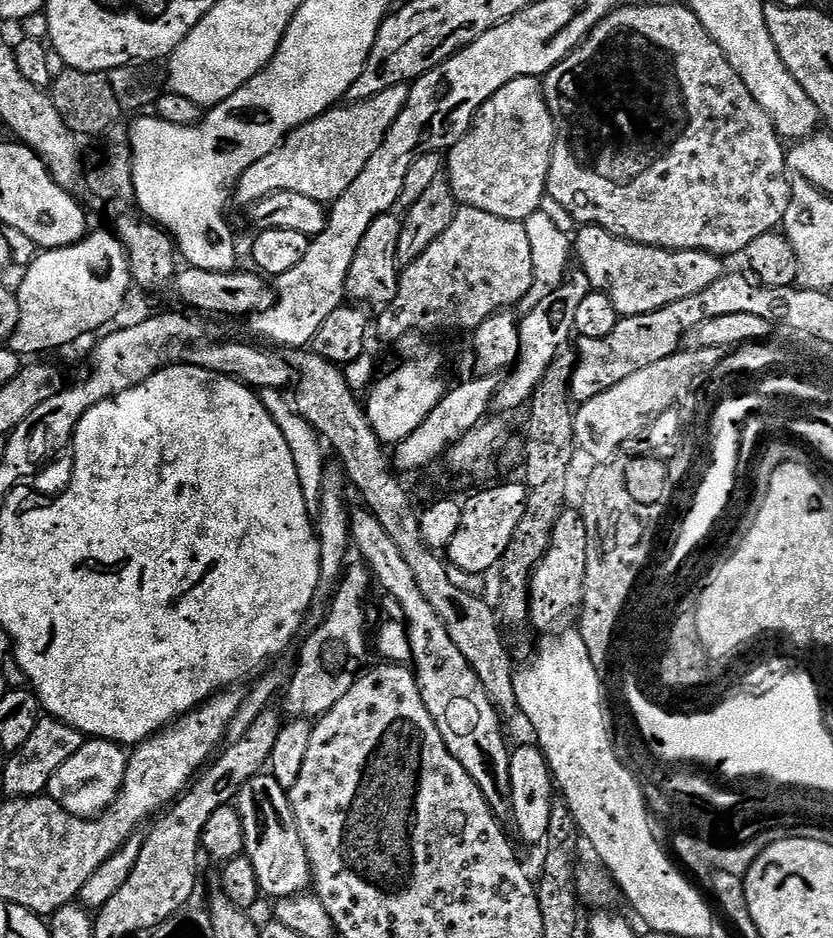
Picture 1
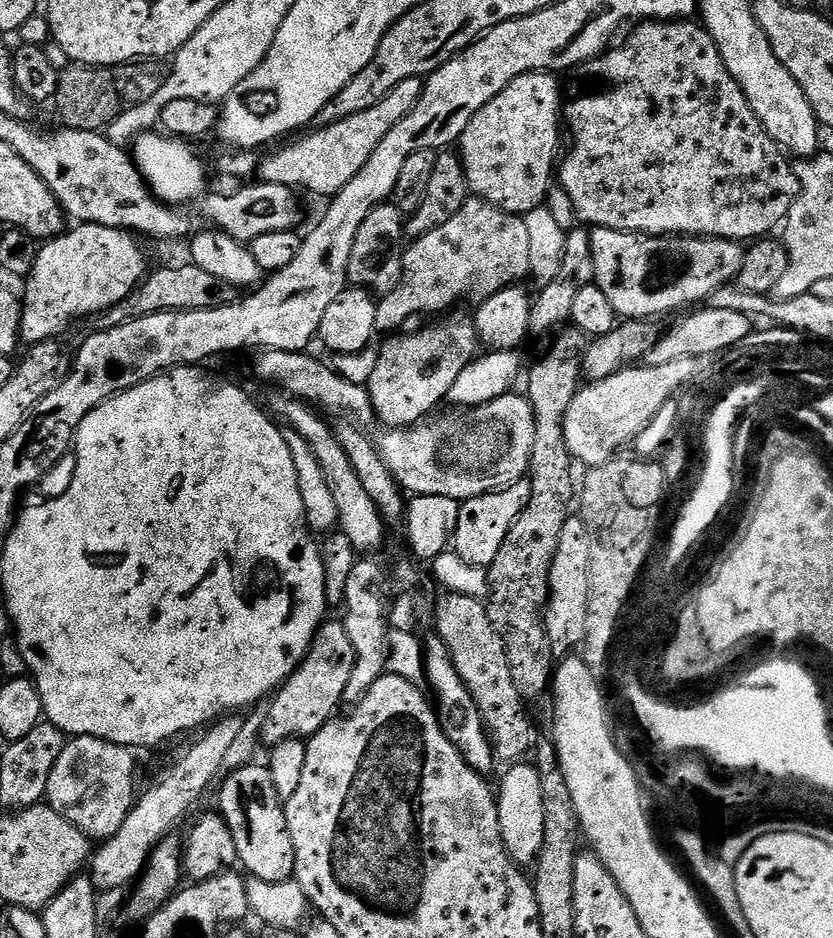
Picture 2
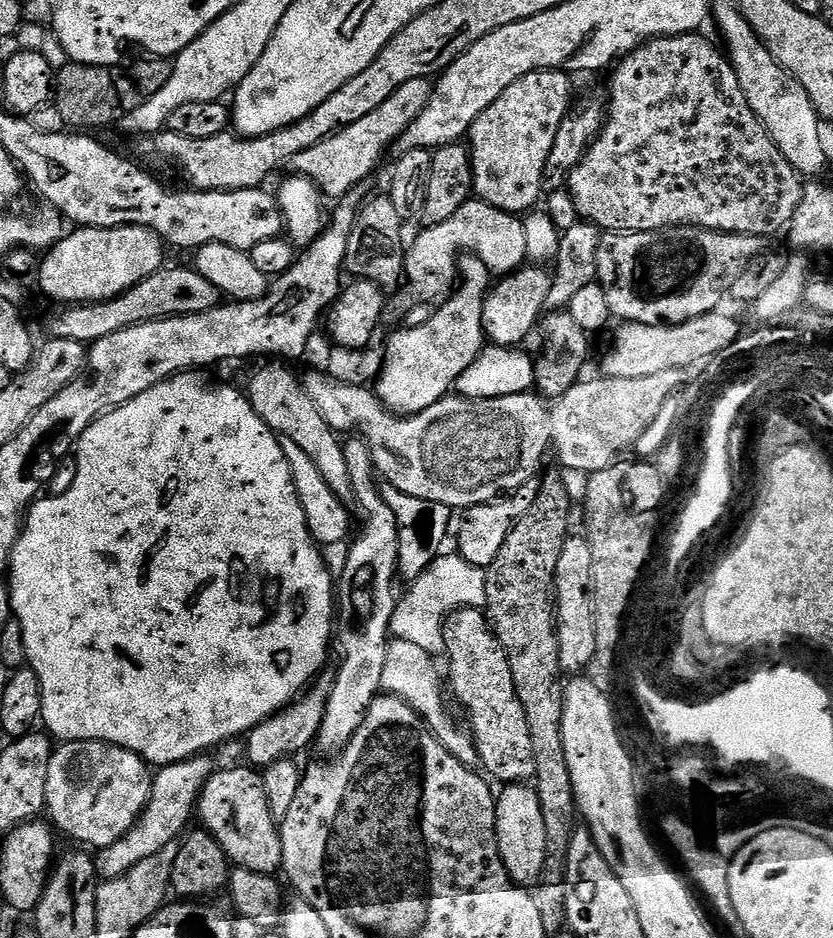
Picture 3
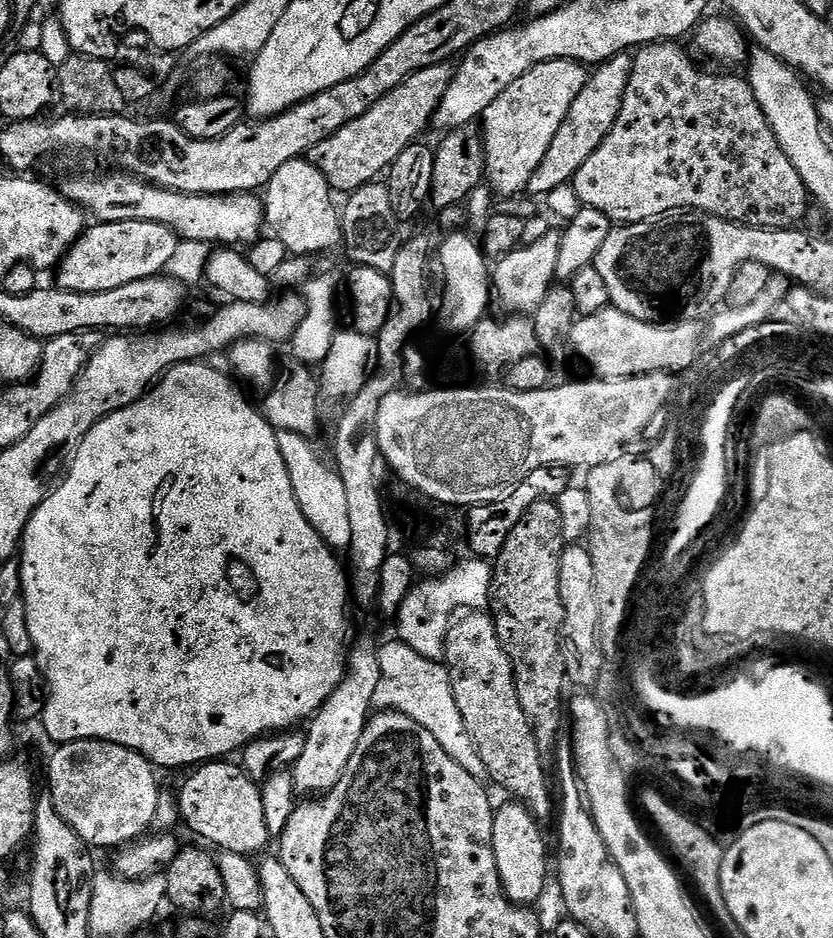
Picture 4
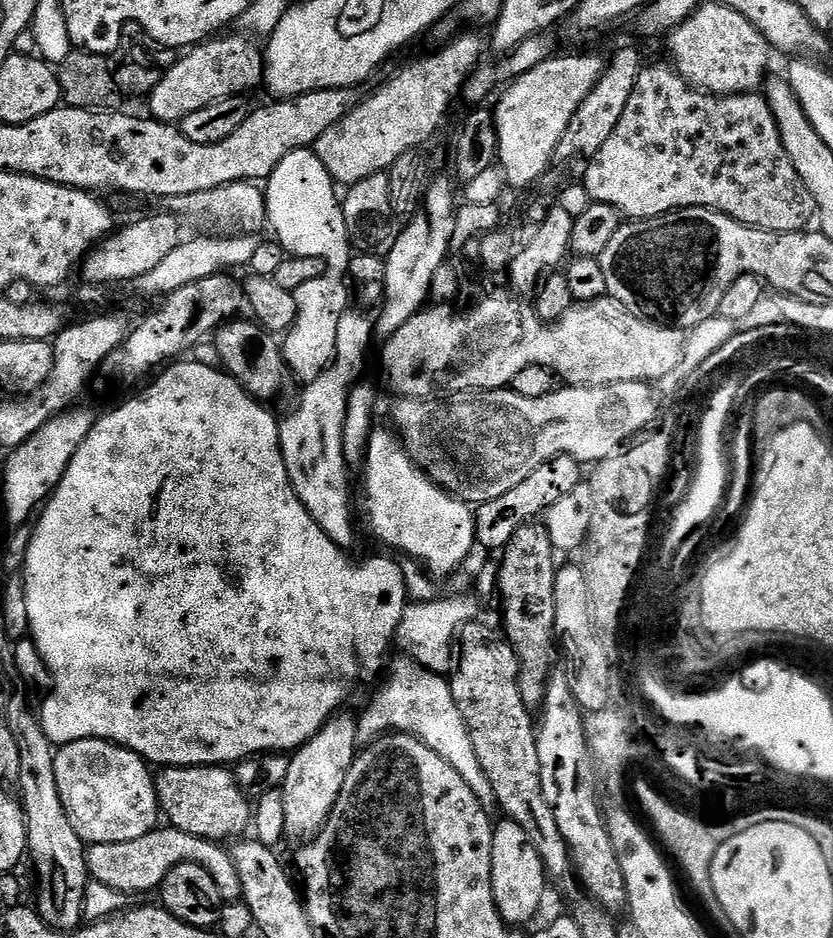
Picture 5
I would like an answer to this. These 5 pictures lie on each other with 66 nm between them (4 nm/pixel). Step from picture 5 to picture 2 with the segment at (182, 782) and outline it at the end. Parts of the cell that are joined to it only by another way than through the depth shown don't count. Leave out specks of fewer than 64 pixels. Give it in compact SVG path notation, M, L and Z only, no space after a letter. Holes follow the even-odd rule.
M252 764L249 768L229 771L220 788L219 815L223 816L236 847L235 859L249 877L262 882L282 882L293 875L292 843L286 826L286 814L280 796L274 790L267 767Z

